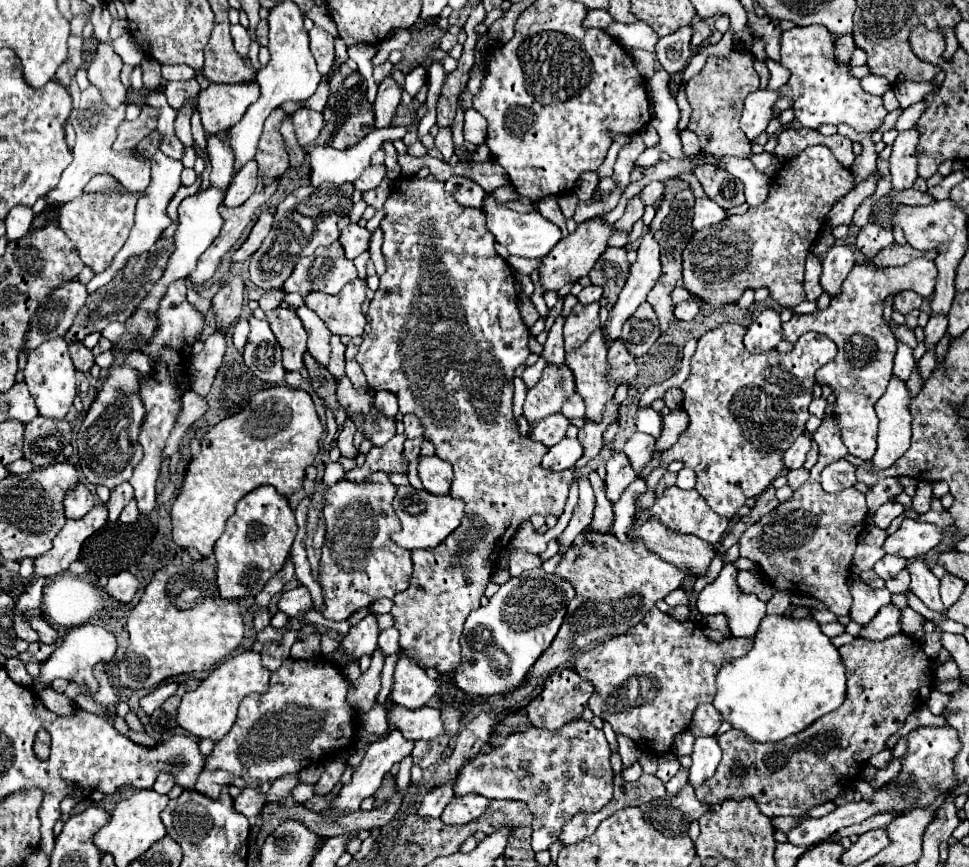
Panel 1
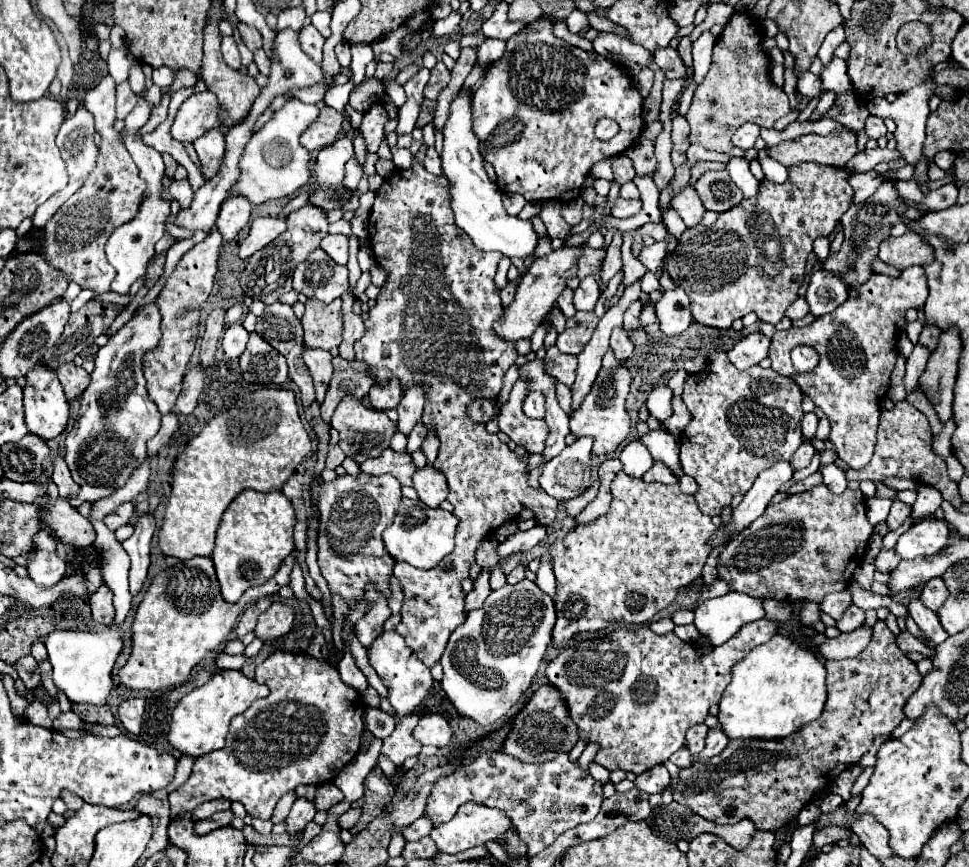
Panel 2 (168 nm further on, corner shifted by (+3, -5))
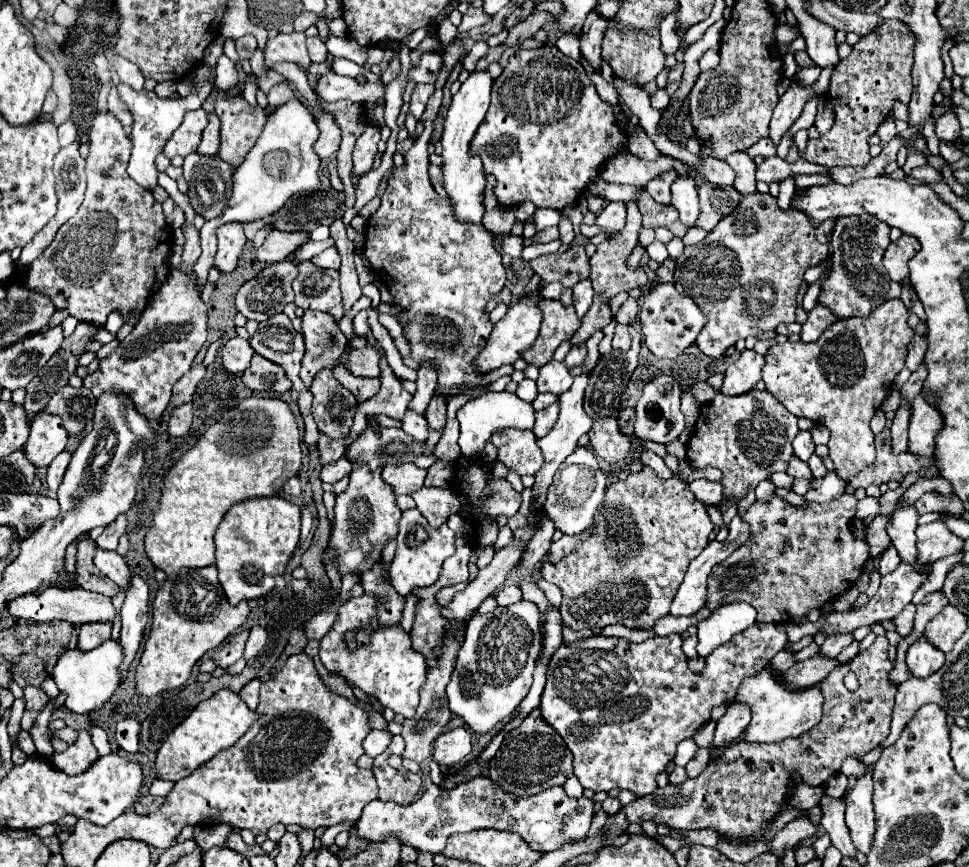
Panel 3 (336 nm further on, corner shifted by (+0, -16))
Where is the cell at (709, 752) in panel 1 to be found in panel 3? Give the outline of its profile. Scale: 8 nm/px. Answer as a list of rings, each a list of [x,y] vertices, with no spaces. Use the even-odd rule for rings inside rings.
[[[730,704],[728,712],[716,722],[716,732],[714,732],[714,740],[710,750],[716,754],[720,752],[724,746],[736,742],[740,738],[740,734],[744,732],[744,728],[750,724],[750,710],[744,704]]]

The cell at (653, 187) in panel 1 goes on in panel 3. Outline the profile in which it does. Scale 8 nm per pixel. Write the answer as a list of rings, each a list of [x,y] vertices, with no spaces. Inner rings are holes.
[[[608,202],[608,206],[598,214],[596,224],[602,226],[608,234],[622,230],[626,224],[626,204],[624,202]]]

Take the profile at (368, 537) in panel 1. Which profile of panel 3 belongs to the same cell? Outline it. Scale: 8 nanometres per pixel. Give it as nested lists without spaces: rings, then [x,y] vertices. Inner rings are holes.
[[[354,464],[350,474],[350,484],[344,492],[336,496],[334,506],[334,524],[330,536],[330,550],[334,550],[334,566],[340,576],[344,574],[364,574],[372,564],[382,560],[384,546],[398,536],[398,522],[402,518],[402,510],[396,504],[394,488],[388,486],[380,478],[380,468],[370,472],[366,466]]]

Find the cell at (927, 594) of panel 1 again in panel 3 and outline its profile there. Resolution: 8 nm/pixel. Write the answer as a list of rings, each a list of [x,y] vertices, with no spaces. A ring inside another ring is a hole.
[[[920,636],[918,640],[914,640],[908,646],[906,664],[908,664],[910,672],[912,672],[912,676],[924,678],[924,676],[930,676],[930,674],[934,674],[936,670],[942,668],[944,652],[936,650],[934,644],[928,644],[926,636]]]

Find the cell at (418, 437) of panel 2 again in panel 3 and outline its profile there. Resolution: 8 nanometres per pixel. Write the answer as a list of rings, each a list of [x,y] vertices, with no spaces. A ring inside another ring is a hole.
[[[406,412],[402,418],[402,430],[414,438],[414,442],[424,444],[428,440],[428,422],[416,412]]]

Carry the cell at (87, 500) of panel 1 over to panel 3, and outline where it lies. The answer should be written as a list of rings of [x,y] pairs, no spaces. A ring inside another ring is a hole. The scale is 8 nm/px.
[[[64,450],[64,452],[58,454],[58,456],[52,460],[52,464],[48,466],[48,488],[50,488],[52,492],[58,490],[60,480],[62,480],[62,476],[64,476],[66,468],[68,468],[68,462],[70,462],[70,452]]]

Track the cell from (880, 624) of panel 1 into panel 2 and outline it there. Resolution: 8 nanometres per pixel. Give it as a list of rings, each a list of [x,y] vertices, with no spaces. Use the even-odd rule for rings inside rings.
[[[861,627],[853,633],[841,633],[835,639],[827,639],[817,647],[817,655],[823,659],[847,659],[847,657],[857,657],[865,645],[869,645],[871,629]]]

